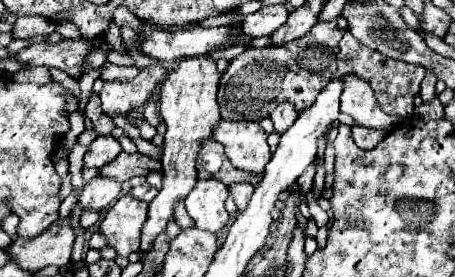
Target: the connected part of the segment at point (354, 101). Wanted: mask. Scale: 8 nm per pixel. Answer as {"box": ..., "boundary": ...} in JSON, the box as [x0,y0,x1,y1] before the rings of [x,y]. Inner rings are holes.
{"box":[340,74,398,130],"boundary":[[[344,74],[344,90],[340,96],[340,110],[344,114],[350,114],[360,126],[372,128],[372,130],[394,130],[398,124],[398,118],[390,118],[388,114],[382,112],[378,106],[374,92],[370,84],[356,74]]]}

